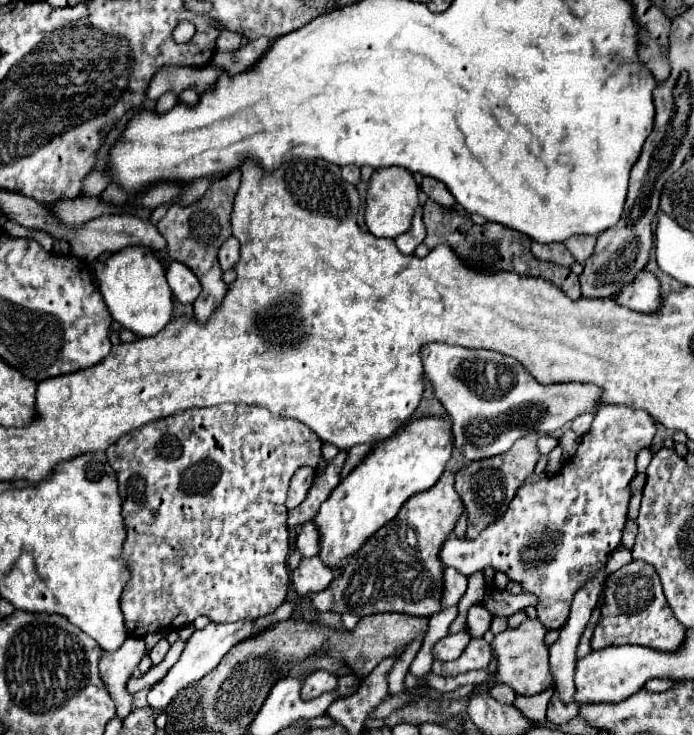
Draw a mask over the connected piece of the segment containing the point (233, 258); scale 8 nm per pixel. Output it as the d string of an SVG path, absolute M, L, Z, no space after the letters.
M230 237L226 243L222 243L222 247L218 251L220 267L224 271L228 271L228 269L232 269L238 263L238 259L240 259L240 243L238 243L238 239Z

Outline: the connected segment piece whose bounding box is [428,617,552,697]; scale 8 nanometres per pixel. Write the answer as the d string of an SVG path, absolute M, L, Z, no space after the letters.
M526 619L520 627L516 629L506 629L504 633L496 635L492 641L492 653L496 659L496 671L490 673L488 669L478 669L478 671L468 671L468 673L460 673L456 677L436 677L430 675L430 689L448 693L448 691L456 691L458 687L466 685L466 679L472 679L472 685L488 685L490 681L494 685L508 685L514 689L514 693L524 695L524 697L532 697L538 695L542 691L546 691L552 685L550 673L548 673L548 647L544 645L544 635L546 635L546 627L542 627L542 623L538 619Z

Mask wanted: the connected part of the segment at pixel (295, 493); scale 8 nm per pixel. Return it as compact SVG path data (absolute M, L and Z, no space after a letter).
M300 467L300 469L294 473L292 481L290 481L286 507L288 507L288 509L298 507L298 505L304 501L304 497L306 497L306 493L308 493L308 489L312 487L312 483L314 483L314 469L310 469L310 467Z

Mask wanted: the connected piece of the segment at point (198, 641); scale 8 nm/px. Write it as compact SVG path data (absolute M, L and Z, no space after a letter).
M252 621L228 623L228 625L208 623L202 631L196 631L196 633L188 639L188 643L186 643L186 647L184 647L184 651L182 651L178 663L164 675L164 679L160 679L156 685L150 687L150 691L148 691L148 705L150 705L152 709L164 709L164 707L170 703L170 699L172 699L182 687L186 687L186 685L198 681L198 679L202 679L206 673L210 673L210 671L220 663L220 659L226 655L226 651L228 651L230 647L234 647L234 643L240 643L240 639L248 639L248 637L252 637L252 635L256 635L256 631L254 631L254 627L252 627Z

